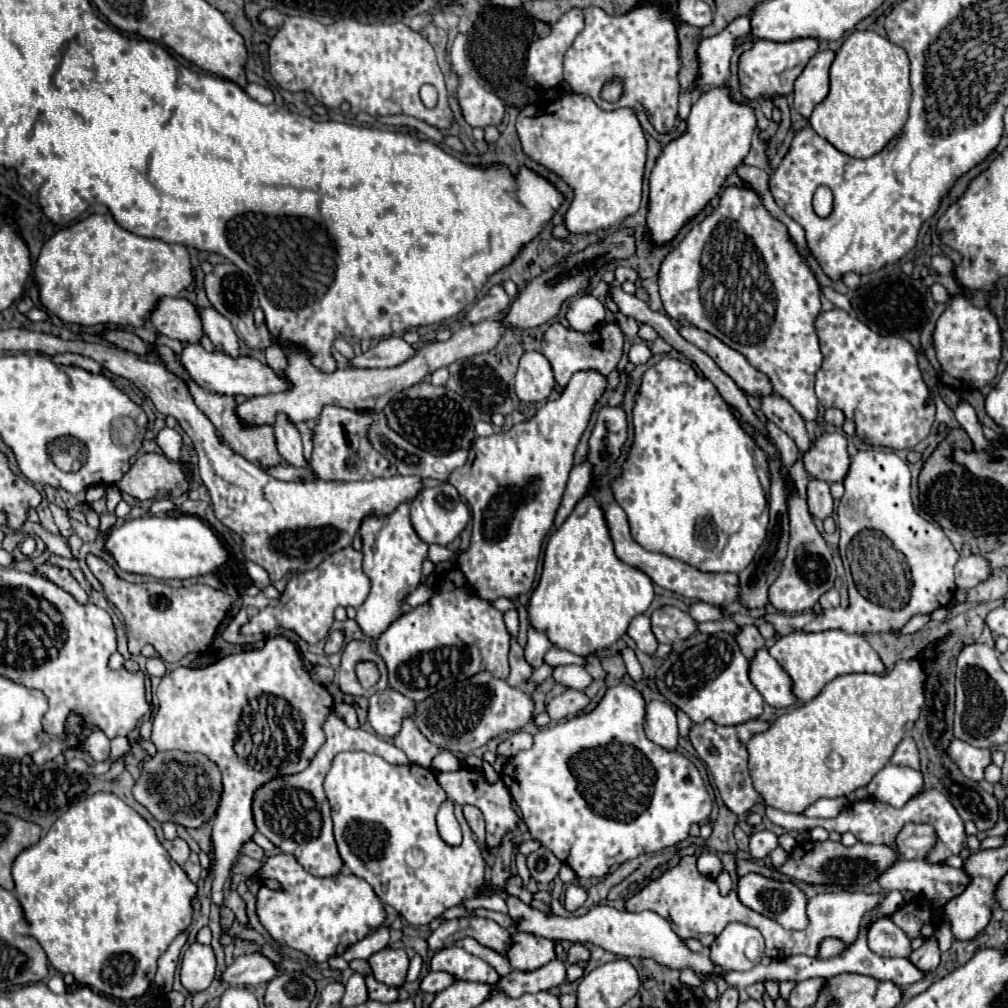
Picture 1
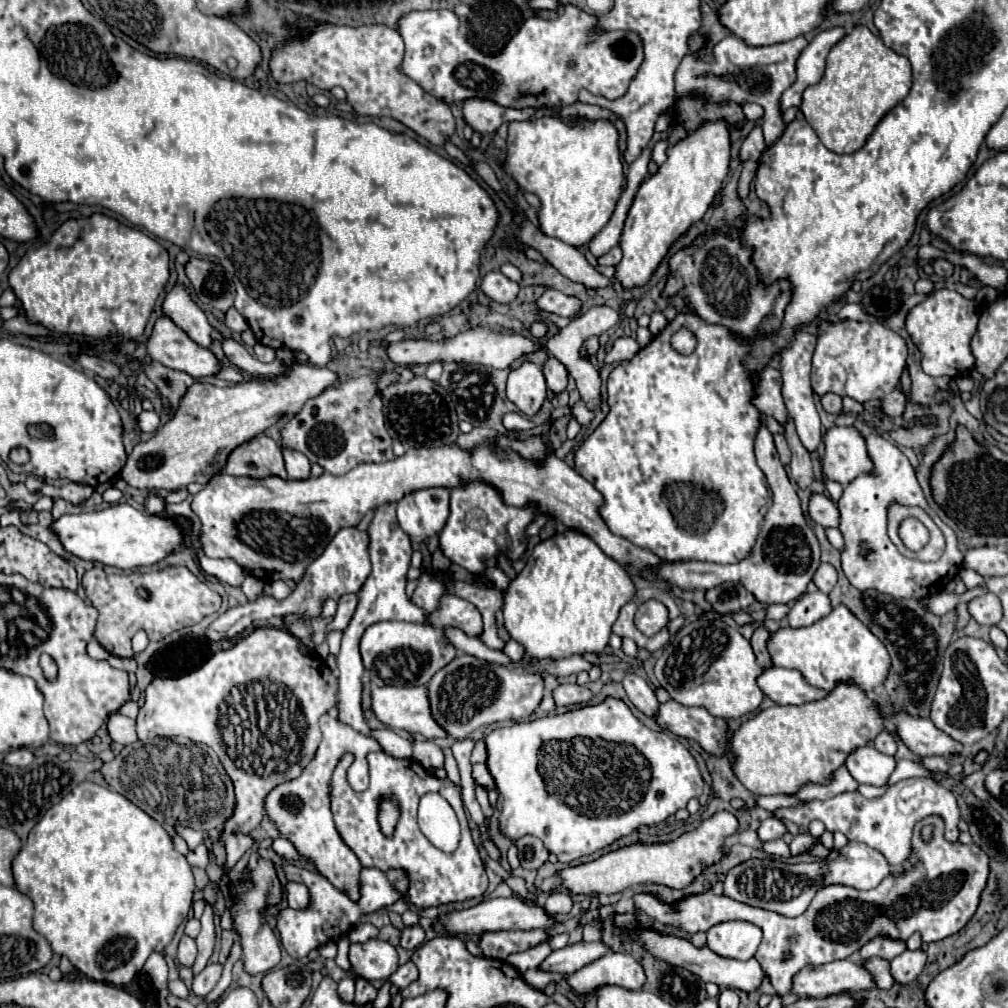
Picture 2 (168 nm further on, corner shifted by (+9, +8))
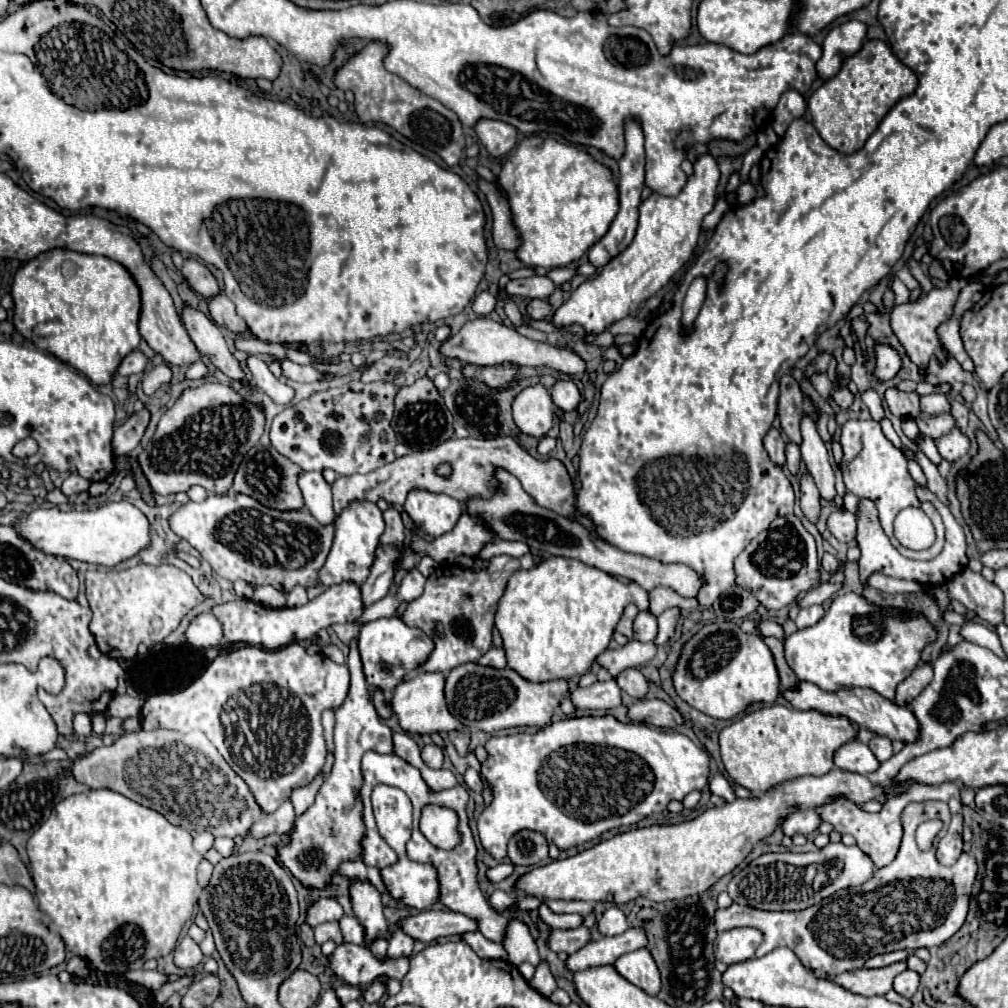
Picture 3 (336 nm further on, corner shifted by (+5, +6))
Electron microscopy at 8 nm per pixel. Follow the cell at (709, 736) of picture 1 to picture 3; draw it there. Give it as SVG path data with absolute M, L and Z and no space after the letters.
M640 699L640 701L636 701L634 705L628 707L628 717L632 721L640 721L640 723L664 727L664 729L676 729L678 725L688 723L676 707L668 705L662 699Z

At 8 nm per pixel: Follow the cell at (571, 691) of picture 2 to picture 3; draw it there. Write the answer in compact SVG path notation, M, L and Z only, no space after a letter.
M614 679L606 683L596 681L590 687L576 687L570 691L570 699L578 709L612 709L620 705L620 687Z

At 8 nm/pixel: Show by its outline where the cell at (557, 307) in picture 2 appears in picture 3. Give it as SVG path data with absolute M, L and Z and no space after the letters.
M532 299L528 305L528 315L530 319L546 319L554 313L550 301L542 301L542 299Z

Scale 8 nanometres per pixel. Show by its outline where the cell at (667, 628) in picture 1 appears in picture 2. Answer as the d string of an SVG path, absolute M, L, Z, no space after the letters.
M646 601L638 607L634 617L636 629L644 635L654 635L668 623L668 609L660 601Z

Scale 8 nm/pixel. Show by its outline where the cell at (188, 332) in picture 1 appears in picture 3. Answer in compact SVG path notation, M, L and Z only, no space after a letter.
M184 303L184 307L182 307L182 321L184 321L188 335L192 337L194 345L198 347L198 351L202 355L206 355L228 377L232 377L232 379L242 377L240 363L228 351L228 345L214 321L210 323L210 319L202 311L190 307L188 303Z

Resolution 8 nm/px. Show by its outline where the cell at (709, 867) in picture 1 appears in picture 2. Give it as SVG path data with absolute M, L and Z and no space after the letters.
M850 841L840 851L832 849L828 857L812 863L784 863L776 859L750 859L734 869L728 871L724 881L724 891L728 897L742 901L752 907L776 911L786 917L798 917L806 911L810 901L814 899L814 893L820 887L828 885L848 885L854 889L874 889L882 877L890 873L890 865L886 865L886 859L876 849L870 849L868 845L862 845L858 841Z

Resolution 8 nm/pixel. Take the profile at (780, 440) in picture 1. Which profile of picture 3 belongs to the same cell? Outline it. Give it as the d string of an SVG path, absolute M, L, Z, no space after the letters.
M796 443L786 445L786 465L788 465L792 475L798 475L798 471L800 471L800 449Z

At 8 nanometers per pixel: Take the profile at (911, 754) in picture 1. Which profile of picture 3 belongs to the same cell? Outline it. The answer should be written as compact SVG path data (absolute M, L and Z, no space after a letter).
M874 737L868 747L872 749L872 753L876 755L878 761L886 761L890 759L894 753L892 753L892 741L888 737Z

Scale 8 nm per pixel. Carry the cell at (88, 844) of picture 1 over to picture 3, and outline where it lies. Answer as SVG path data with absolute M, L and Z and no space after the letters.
M90 789L90 791L84 791L84 793L70 795L62 803L58 803L58 807L54 807L52 815L48 817L48 821L44 825L40 825L36 829L36 833L28 839L28 857L30 857L32 879L34 879L34 885L36 885L38 909L48 915L48 927L62 937L68 951L90 961L90 965L94 969L102 971L102 973L120 973L122 975L126 971L142 969L142 965L148 959L160 959L160 957L168 955L174 949L184 923L192 917L194 905L198 903L198 895L200 895L196 869L198 869L198 863L200 863L202 857L200 857L200 853L196 853L192 849L190 833L168 823L166 817L162 817L158 811L142 807L136 801L124 797L116 791L110 791L110 789Z

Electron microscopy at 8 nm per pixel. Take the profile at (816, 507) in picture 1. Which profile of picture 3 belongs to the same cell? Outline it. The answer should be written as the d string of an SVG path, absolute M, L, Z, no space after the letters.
M838 509L838 511L830 513L826 527L842 543L850 543L856 537L856 517L854 517L854 513L850 513L846 509Z

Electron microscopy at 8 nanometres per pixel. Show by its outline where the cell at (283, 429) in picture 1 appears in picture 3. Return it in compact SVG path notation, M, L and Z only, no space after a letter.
M300 471L298 485L304 495L304 505L306 509L322 523L328 525L334 521L334 511L332 511L332 493L330 485L322 477L320 471Z

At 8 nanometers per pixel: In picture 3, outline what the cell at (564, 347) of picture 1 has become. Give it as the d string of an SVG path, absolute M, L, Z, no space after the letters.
M556 381L550 395L554 405L562 411L574 411L580 403L580 393L574 381Z

